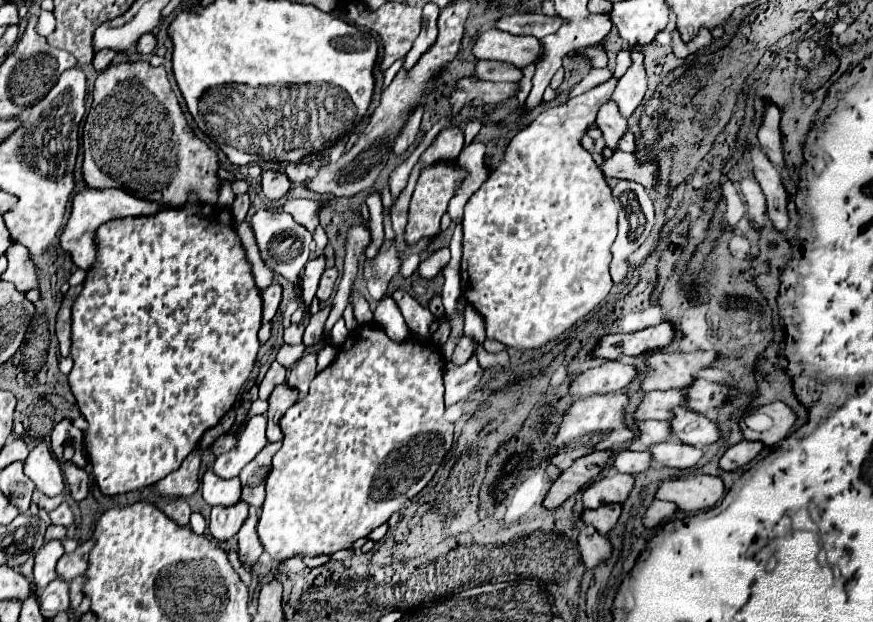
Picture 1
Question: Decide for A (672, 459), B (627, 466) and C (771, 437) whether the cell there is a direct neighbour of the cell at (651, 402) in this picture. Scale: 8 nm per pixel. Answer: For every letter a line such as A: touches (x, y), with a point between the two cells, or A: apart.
A: apart
B: apart
C: apart

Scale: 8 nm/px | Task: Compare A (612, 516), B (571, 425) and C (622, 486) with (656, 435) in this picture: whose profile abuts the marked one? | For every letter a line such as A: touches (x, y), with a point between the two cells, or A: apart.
A: apart
B: touches (637, 433)
C: apart

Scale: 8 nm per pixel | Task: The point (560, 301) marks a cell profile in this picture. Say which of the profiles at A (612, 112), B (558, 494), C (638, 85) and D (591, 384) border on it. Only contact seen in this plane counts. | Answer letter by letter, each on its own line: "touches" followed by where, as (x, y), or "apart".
A: touches (599, 109)
B: apart
C: touches (613, 89)
D: apart

